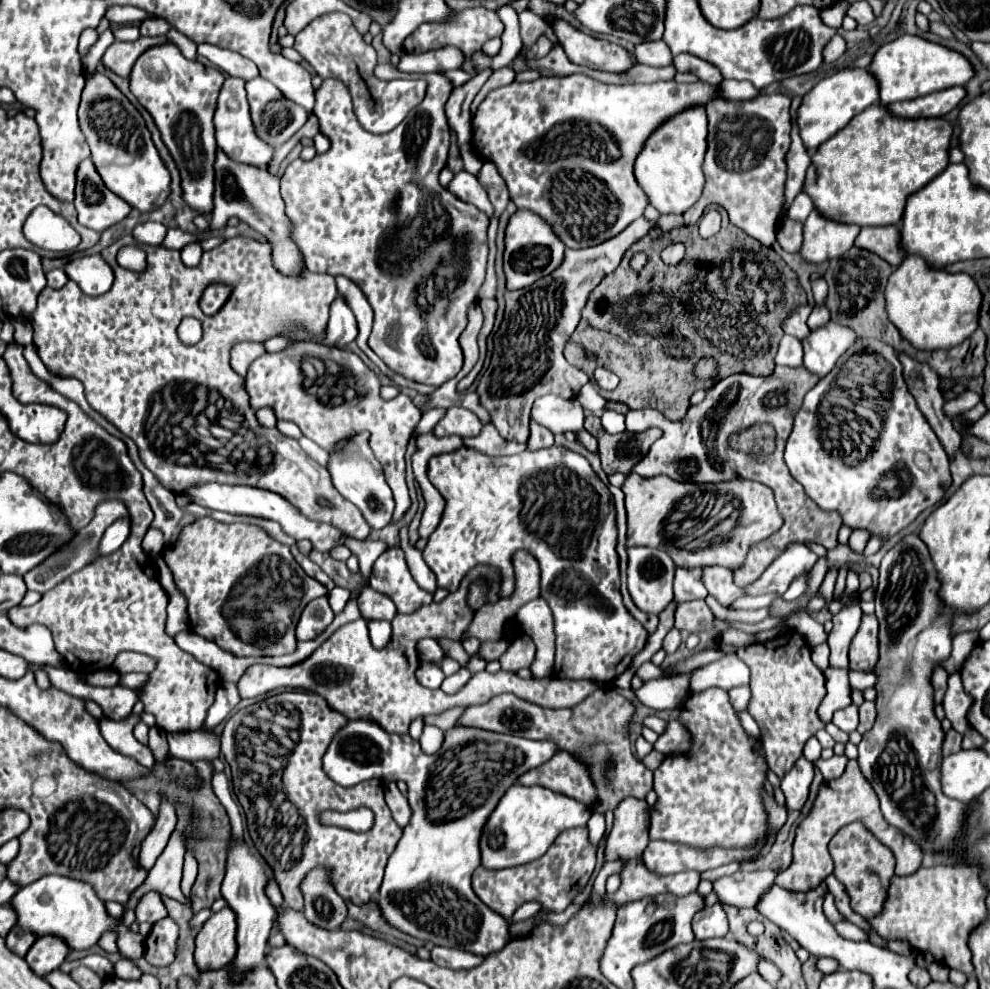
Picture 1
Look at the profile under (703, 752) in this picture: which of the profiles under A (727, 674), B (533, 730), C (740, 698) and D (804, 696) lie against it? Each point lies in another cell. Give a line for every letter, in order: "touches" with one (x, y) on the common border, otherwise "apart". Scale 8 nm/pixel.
A: touches (709, 688)
B: touches (653, 780)
C: touches (730, 703)
D: touches (765, 760)

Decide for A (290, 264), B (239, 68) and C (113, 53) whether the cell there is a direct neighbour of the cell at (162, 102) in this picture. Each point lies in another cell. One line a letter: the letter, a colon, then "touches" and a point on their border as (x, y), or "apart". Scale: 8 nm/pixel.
A: touches (214, 182)
B: touches (219, 69)
C: touches (144, 53)

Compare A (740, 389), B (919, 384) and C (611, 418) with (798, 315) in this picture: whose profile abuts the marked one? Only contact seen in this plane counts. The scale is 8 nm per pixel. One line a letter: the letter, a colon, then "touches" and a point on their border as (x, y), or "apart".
A: apart
B: apart
C: apart

